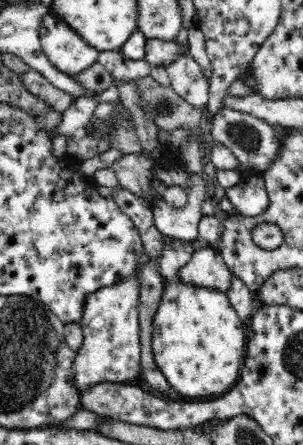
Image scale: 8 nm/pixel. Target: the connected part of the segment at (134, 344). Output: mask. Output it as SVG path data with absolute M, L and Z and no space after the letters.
M138 274L117 285L101 288L89 293L83 306L80 325L83 335L81 346L75 351L73 385L81 395L89 388L103 382L125 384L141 369L141 338L139 337Z

